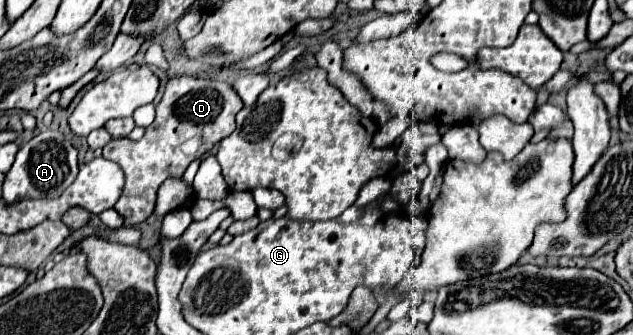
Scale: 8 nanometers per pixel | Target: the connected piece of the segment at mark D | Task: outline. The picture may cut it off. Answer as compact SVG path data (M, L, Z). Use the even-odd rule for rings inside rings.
M176 76L176 78L168 80L164 96L156 104L156 120L146 128L146 134L140 140L128 140L128 138L114 140L112 138L106 144L106 148L102 150L102 156L112 160L112 162L118 162L120 168L124 170L124 176L126 176L124 192L122 192L120 200L114 206L118 210L118 214L124 218L126 226L140 224L152 214L154 202L156 202L156 190L168 176L182 176L186 166L194 158L200 158L216 142L220 142L222 138L230 136L234 132L234 128L236 128L234 116L236 116L236 112L240 108L242 108L242 100L240 100L240 96L234 92L234 88L230 84L218 82L218 80L200 80L200 78L190 78L190 76ZM188 140L196 142L198 148L194 148L192 142L188 142Z

